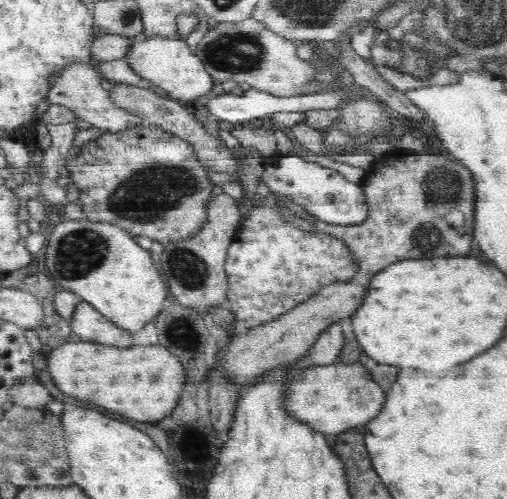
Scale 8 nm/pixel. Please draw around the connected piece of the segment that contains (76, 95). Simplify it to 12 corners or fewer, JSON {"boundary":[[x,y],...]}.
{"boundary":[[88,62],[52,78],[47,103],[91,127],[123,132],[150,125],[117,107]]}

